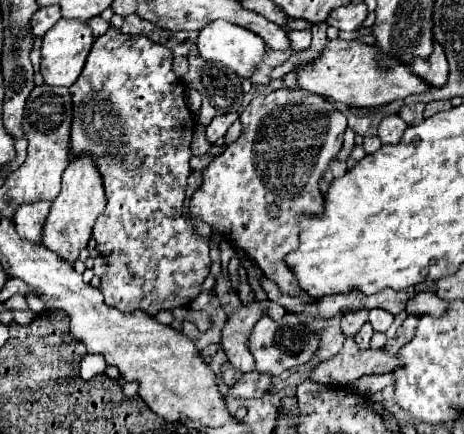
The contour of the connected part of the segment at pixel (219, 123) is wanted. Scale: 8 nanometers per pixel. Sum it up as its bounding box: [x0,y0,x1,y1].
[207,112,239,144]

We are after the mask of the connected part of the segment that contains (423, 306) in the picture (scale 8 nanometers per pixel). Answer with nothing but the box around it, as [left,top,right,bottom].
[407,292,447,316]

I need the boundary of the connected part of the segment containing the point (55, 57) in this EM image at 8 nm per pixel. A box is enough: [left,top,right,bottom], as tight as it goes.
[41,18,95,86]

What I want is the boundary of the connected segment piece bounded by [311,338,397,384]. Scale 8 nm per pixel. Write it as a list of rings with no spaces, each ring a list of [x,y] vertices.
[[[347,338],[341,352],[315,366],[311,378],[321,384],[351,384],[365,374],[387,374],[397,368],[397,356],[385,349],[361,352],[353,338]]]

